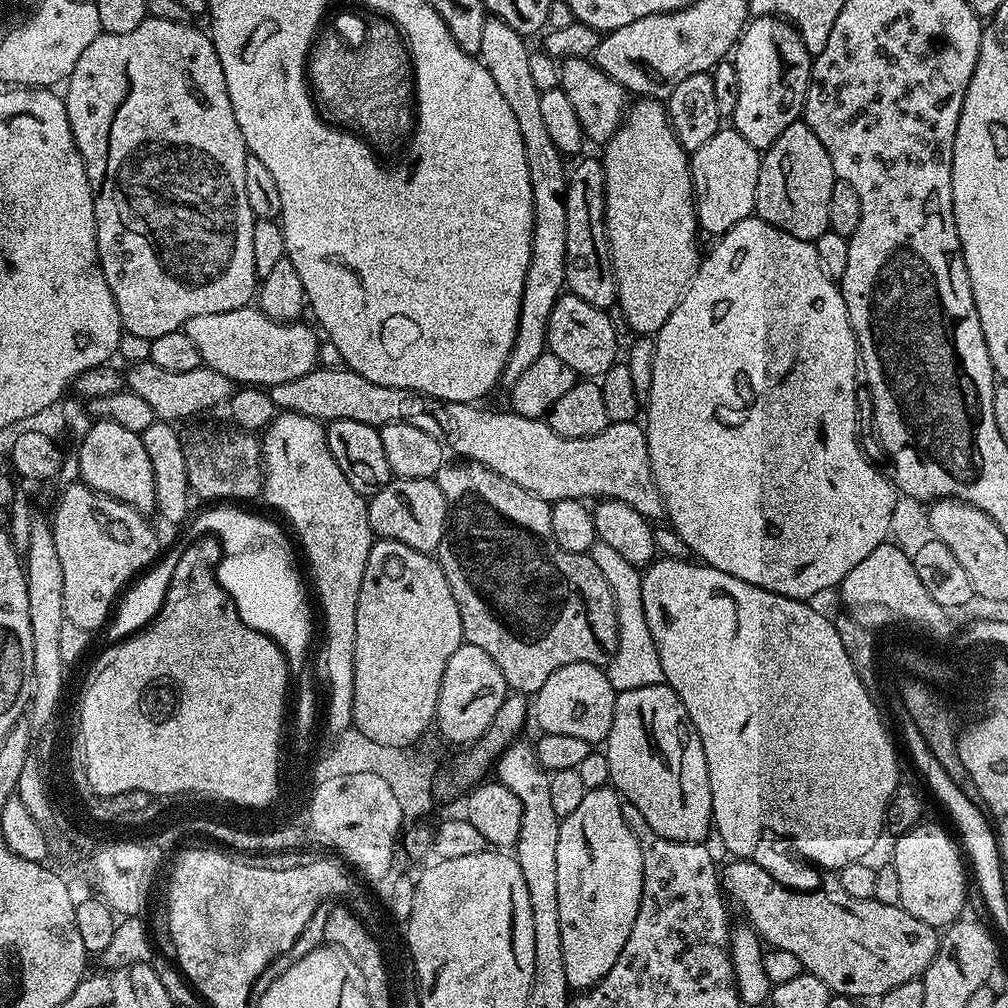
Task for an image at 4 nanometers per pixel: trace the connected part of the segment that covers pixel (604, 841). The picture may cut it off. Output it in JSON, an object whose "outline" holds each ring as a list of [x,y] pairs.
{"outline":[[[605,786],[602,788],[589,788],[584,793],[582,803],[574,810],[574,814],[563,817],[560,821],[558,830],[558,922],[562,922],[562,958],[566,966],[566,982],[569,989],[587,990],[593,988],[599,980],[606,978],[618,962],[618,954],[622,954],[622,946],[626,946],[626,938],[630,938],[630,930],[634,930],[634,918],[638,918],[638,906],[642,902],[644,893],[644,849],[641,841],[636,840],[632,833],[632,828],[628,825],[628,820],[624,817],[625,805],[622,803],[622,797],[615,788]]]}

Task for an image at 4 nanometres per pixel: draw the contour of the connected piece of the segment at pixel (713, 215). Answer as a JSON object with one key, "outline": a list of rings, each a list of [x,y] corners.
{"outline":[[[722,126],[691,153],[692,193],[696,196],[696,222],[701,233],[719,238],[756,210],[761,149],[750,146],[731,126]]]}

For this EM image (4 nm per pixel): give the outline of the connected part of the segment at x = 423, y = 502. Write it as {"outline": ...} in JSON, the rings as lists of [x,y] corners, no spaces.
{"outline":[[[393,478],[368,500],[368,521],[379,539],[397,540],[414,550],[432,554],[439,548],[448,524],[446,498],[442,498],[442,490],[438,490],[435,479]]]}

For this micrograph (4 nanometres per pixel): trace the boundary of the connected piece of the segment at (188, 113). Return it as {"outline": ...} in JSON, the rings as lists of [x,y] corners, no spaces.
{"outline":[[[146,18],[135,30],[130,30],[130,34],[110,34],[109,32],[98,35],[86,50],[82,51],[82,56],[78,58],[77,65],[73,72],[66,79],[68,93],[63,93],[62,99],[68,111],[68,121],[72,137],[76,143],[76,148],[80,151],[80,156],[84,160],[84,169],[88,175],[88,181],[94,194],[94,214],[96,215],[96,245],[100,255],[100,269],[106,278],[106,286],[110,286],[110,294],[118,306],[120,315],[120,327],[124,332],[138,334],[138,338],[146,338],[154,341],[162,338],[162,334],[179,332],[183,329],[190,318],[198,318],[198,314],[222,314],[226,310],[238,310],[249,307],[253,303],[258,292],[258,277],[254,266],[254,217],[250,210],[250,202],[246,202],[246,158],[250,155],[246,142],[242,138],[242,130],[238,126],[238,118],[234,118],[234,106],[230,106],[230,94],[226,90],[226,74],[222,74],[222,62],[218,62],[218,54],[212,45],[212,37],[207,31],[195,28],[192,22],[183,20],[163,20],[162,18]]]}

